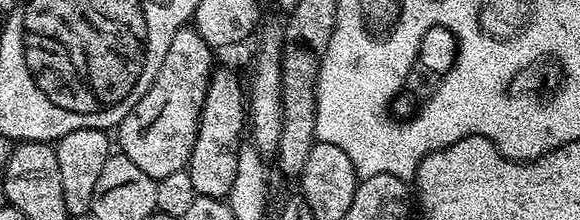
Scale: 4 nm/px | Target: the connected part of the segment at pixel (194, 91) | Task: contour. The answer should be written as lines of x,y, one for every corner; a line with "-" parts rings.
185,26
179,28
170,38
170,50
166,50
166,58
146,94
138,98
138,102
126,114
126,118
118,125
120,132
119,151
138,166
138,170
146,170
152,180
161,180
166,178
166,174
183,172
187,169
188,159
194,146
194,138
198,134
200,125
200,111
204,108
204,98
208,93
208,82
212,79
214,63
212,64
213,49
201,38
195,30
195,27

